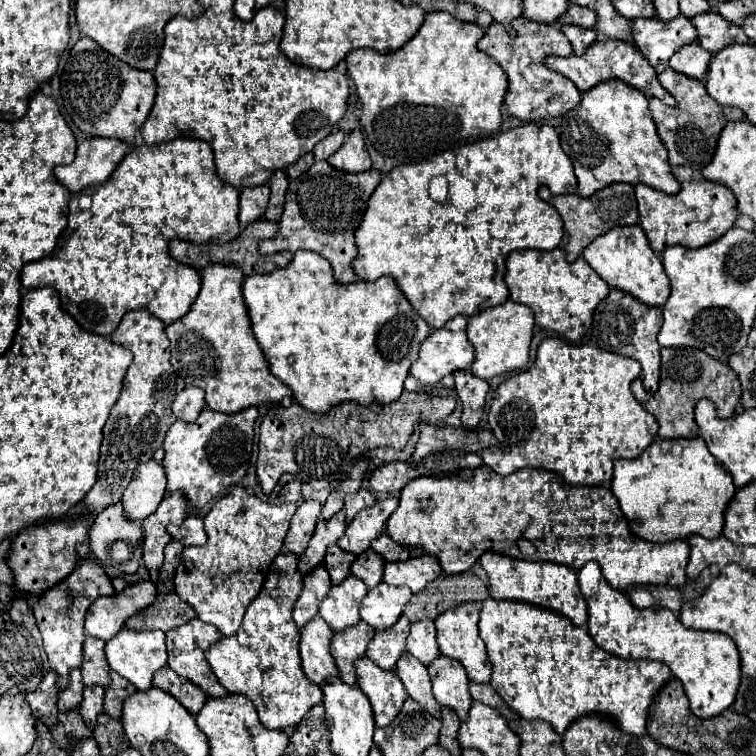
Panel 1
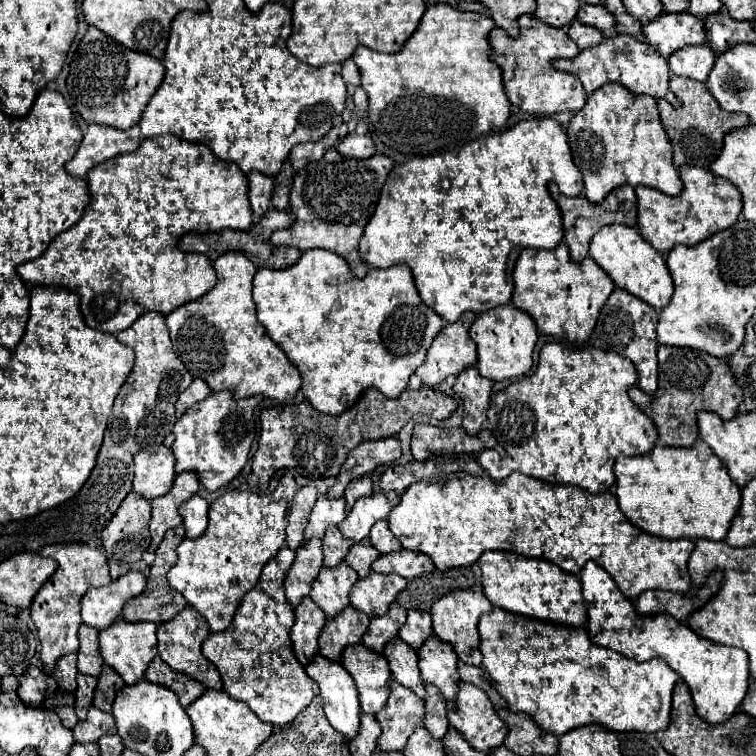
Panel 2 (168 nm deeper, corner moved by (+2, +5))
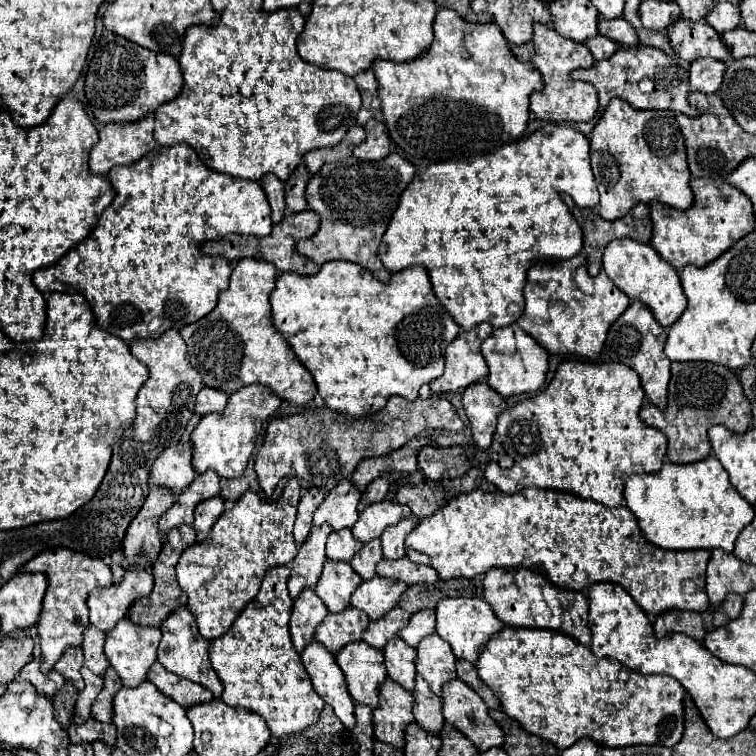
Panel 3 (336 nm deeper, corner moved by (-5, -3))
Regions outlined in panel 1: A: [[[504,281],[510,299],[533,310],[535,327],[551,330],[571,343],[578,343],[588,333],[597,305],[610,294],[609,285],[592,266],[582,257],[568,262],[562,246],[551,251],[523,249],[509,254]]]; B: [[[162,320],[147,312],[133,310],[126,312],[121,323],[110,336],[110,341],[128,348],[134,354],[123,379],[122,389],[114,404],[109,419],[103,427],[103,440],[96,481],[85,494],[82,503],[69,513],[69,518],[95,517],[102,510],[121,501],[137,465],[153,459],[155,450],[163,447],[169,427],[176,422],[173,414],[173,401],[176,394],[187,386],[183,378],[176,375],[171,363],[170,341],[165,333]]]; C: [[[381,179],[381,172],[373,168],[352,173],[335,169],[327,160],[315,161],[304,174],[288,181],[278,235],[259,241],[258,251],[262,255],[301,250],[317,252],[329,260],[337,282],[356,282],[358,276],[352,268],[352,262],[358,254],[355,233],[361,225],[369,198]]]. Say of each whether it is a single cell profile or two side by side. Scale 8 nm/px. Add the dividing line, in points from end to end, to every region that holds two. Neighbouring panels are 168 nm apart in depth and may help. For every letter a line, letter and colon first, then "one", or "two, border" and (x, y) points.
A: one
B: one
C: one

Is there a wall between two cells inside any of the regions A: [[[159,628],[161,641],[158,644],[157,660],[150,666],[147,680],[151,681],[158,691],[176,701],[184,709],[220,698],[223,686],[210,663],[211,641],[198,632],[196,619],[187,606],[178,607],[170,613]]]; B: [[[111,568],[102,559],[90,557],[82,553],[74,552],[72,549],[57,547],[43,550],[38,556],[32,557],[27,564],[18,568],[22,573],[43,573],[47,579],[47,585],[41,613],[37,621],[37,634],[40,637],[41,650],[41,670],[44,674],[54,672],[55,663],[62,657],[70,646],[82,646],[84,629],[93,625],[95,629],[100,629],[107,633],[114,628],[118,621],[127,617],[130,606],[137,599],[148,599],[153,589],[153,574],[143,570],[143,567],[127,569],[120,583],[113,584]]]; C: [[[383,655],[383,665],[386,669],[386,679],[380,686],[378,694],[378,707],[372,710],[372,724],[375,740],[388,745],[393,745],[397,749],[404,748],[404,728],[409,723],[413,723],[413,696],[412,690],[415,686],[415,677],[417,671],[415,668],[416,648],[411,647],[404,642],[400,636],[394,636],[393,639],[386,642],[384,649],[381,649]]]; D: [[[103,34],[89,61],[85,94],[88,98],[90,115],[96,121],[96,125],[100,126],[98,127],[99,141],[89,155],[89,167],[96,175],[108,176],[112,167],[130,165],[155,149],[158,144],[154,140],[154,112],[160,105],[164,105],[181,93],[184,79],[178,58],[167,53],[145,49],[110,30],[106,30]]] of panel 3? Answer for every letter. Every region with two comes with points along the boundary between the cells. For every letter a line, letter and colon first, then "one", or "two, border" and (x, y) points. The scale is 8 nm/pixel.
A: two, border (156, 660), (171, 672), (201, 684), (215, 697)
B: two, border (112, 584), (98, 585), (86, 596), (85, 604), (91, 623)
C: two, border (387, 676), (399, 684), (410, 692)
D: two, border (153, 112), (148, 111), (140, 119), (129, 123), (105, 123), (100, 126)

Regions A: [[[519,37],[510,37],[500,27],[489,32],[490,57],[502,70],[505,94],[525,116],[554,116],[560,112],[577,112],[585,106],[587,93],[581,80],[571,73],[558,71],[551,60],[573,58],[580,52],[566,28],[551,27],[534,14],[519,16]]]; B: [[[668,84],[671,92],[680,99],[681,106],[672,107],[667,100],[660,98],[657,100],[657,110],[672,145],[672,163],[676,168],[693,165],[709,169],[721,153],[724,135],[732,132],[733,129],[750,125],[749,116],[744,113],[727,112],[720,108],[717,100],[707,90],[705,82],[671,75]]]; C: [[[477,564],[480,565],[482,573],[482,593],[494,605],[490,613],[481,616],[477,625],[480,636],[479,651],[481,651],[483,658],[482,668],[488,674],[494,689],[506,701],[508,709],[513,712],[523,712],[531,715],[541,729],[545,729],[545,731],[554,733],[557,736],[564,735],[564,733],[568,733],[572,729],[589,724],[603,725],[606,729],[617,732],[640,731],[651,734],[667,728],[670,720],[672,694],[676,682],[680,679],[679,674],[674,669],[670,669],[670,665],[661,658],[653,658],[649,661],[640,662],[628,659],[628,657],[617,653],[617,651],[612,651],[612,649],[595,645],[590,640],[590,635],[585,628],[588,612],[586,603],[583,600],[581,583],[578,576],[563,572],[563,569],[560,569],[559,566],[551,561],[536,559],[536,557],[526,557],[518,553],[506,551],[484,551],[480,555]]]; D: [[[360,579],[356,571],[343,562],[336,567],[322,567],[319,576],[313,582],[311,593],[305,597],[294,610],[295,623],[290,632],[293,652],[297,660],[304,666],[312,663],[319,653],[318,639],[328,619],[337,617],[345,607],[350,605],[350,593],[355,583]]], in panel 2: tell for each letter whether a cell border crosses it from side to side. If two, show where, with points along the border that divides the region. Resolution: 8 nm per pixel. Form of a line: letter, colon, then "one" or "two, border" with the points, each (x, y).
A: one
B: one
C: two, border (494, 608), (504, 608), (518, 615), (547, 620), (551, 623), (584, 627)
D: two, border (310, 595), (310, 598), (328, 618)

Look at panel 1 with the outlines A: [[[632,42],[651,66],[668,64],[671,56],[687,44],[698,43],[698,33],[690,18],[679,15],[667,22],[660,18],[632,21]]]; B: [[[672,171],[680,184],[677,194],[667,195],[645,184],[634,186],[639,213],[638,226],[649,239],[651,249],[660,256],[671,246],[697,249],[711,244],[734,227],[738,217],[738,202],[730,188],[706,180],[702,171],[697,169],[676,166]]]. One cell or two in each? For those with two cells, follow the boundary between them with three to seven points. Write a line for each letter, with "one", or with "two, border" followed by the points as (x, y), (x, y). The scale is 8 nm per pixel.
A: one
B: one

